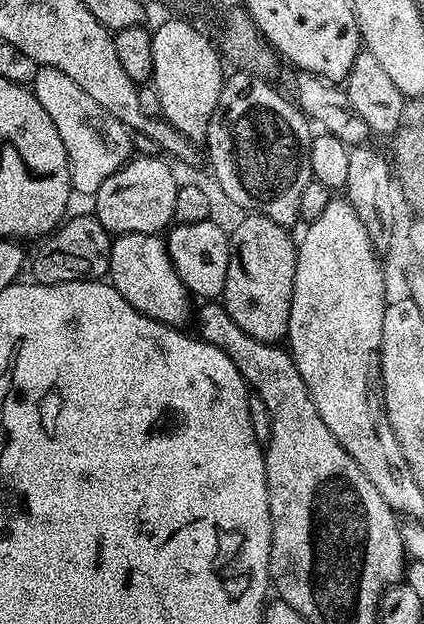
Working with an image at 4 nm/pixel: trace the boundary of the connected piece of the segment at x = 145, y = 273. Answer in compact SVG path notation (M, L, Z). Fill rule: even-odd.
M120 234L111 244L111 268L109 271L109 281L111 285L137 308L145 316L149 316L158 322L164 322L166 326L172 328L186 327L186 322L193 318L193 306L191 310L192 295L187 290L177 274L167 251L166 241L159 234Z

